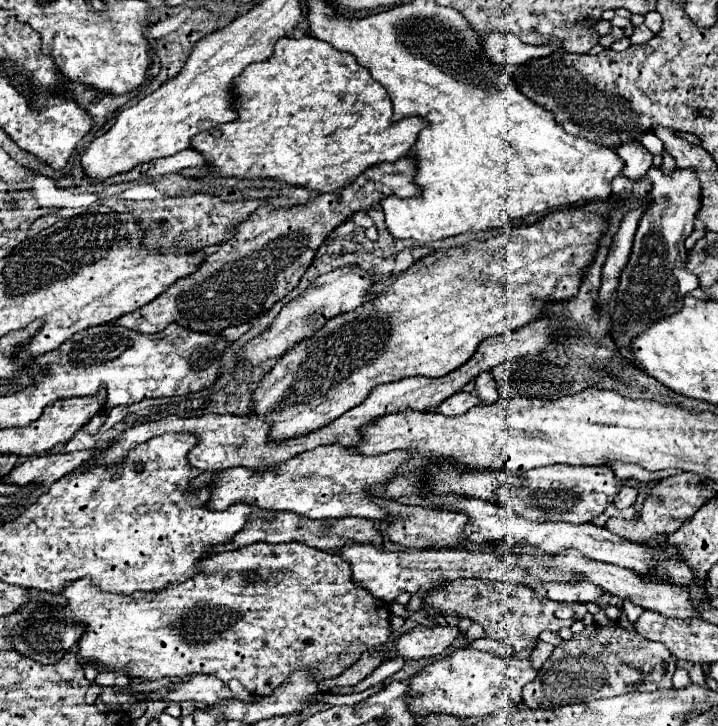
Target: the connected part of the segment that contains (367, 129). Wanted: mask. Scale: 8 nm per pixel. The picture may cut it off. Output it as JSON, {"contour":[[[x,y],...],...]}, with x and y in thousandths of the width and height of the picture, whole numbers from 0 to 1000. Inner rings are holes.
{"contour":[[[423,50],[418,55],[390,52],[384,58],[379,80],[373,80],[368,85],[357,85],[357,88],[340,94],[340,99],[331,105],[331,110],[323,113],[323,129],[329,129],[326,149],[331,154],[331,165],[326,165],[320,171],[309,171],[306,176],[298,176],[295,182],[279,182],[265,193],[265,204],[279,209],[284,215],[284,220],[287,220],[287,226],[295,231],[295,237],[301,242],[309,242],[309,245],[326,242],[326,245],[343,245],[343,248],[357,248],[357,245],[362,245],[362,248],[390,248],[396,253],[421,256],[421,259],[429,259],[429,262],[446,264],[446,267],[465,264],[471,259],[482,259],[485,253],[490,253],[510,231],[524,229],[529,223],[552,223],[560,215],[565,215],[571,209],[571,201],[579,196],[582,182],[591,176],[588,163],[579,163],[579,160],[577,163],[563,163],[563,165],[546,171],[546,140],[543,140],[535,118],[515,105],[513,94],[501,91],[490,74],[476,74],[468,66],[462,66],[460,61],[454,61],[448,55],[440,55],[435,50]]]}

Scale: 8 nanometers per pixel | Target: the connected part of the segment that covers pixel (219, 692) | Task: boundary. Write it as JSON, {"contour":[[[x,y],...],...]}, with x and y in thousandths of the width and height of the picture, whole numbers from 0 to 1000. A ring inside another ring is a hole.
{"contour":[[[265,931],[256,942],[242,942],[245,948],[231,956],[231,967],[253,967],[253,964],[276,964],[290,970],[306,970],[309,964],[323,961],[318,942],[301,937],[298,931]]]}

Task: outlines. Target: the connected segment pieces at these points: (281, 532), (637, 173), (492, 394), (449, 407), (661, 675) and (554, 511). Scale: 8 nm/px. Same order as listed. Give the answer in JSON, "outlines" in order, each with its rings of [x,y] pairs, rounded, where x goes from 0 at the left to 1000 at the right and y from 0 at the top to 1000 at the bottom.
{"outlines":[[[[384,705],[379,719],[357,716],[357,711],[343,722],[337,733],[326,738],[320,749],[301,752],[295,760],[315,760],[315,758],[331,758],[340,752],[348,752],[354,747],[373,747],[373,749],[390,749],[390,747],[421,747],[426,752],[460,760],[460,763],[474,763],[474,755],[485,747],[496,749],[518,749],[518,752],[532,752],[532,738],[524,730],[518,716],[510,713],[479,713],[479,716],[429,716],[426,711],[412,711],[407,705]]],[[[891,196],[864,198],[864,204],[858,204],[858,212],[869,220],[866,240],[880,248],[894,245],[903,237],[903,231],[908,229],[908,218],[911,218]]],[[[671,512],[671,515],[663,521],[663,543],[674,551],[674,556],[685,556],[685,554],[694,551],[691,523],[688,523],[685,512]]],[[[638,540],[632,545],[627,545],[624,551],[618,551],[618,556],[613,556],[607,562],[607,567],[618,570],[618,573],[638,573],[652,567],[660,559],[669,559],[671,551],[663,543],[652,543],[652,540]]],[[[816,862],[794,882],[783,882],[749,923],[747,937],[730,945],[730,967],[738,975],[777,975],[786,970],[825,967],[877,953],[908,953],[936,945],[939,904],[925,893],[869,868],[866,862]]],[[[758,642],[735,647],[730,656],[735,672],[719,678],[719,689],[710,689],[710,700],[741,719],[825,719],[825,713],[836,711],[841,700],[852,694],[866,667],[883,672],[900,669],[886,661],[861,661],[844,642]]]]}

